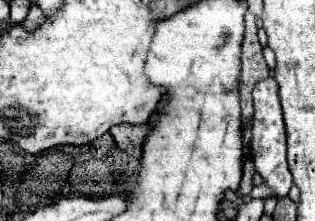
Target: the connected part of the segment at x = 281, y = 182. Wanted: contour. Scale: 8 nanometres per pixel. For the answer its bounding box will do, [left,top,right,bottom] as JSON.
[251,78,293,196]

